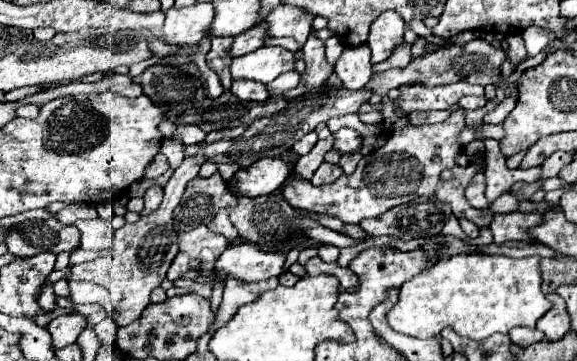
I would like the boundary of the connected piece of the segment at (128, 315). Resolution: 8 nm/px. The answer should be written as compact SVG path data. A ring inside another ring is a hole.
M197 153L193 157L185 157L183 163L175 169L171 175L163 203L157 211L153 211L147 217L141 217L137 223L125 223L119 231L115 231L115 245L111 255L111 269L109 269L109 285L101 285L109 290L109 299L113 305L111 319L117 327L133 323L141 315L141 311L151 303L149 293L161 285L161 281L167 275L167 269L177 255L177 231L173 229L173 209L179 205L181 195L185 191L185 185L189 179L195 179L199 175L201 165L207 161L205 153ZM143 305L143 309L141 309Z

